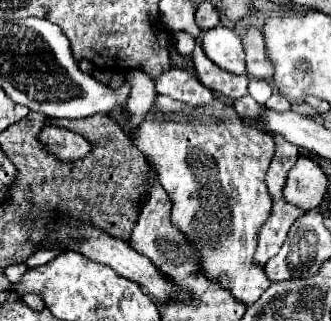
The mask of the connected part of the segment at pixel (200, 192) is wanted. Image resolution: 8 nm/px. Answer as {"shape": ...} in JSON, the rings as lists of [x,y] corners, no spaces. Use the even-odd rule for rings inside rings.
{"shape":[[[171,97],[155,99],[159,109],[205,117],[193,123],[149,123],[143,121],[135,133],[135,147],[147,157],[157,171],[157,179],[173,201],[171,221],[179,227],[199,251],[201,269],[219,285],[225,285],[239,301],[253,305],[269,287],[269,279],[261,265],[253,261],[257,247],[257,231],[271,211],[271,195],[265,185],[267,167],[275,155],[271,135],[241,125],[237,113],[213,101],[207,107],[189,107]],[[213,117],[227,117],[215,121]]]}

